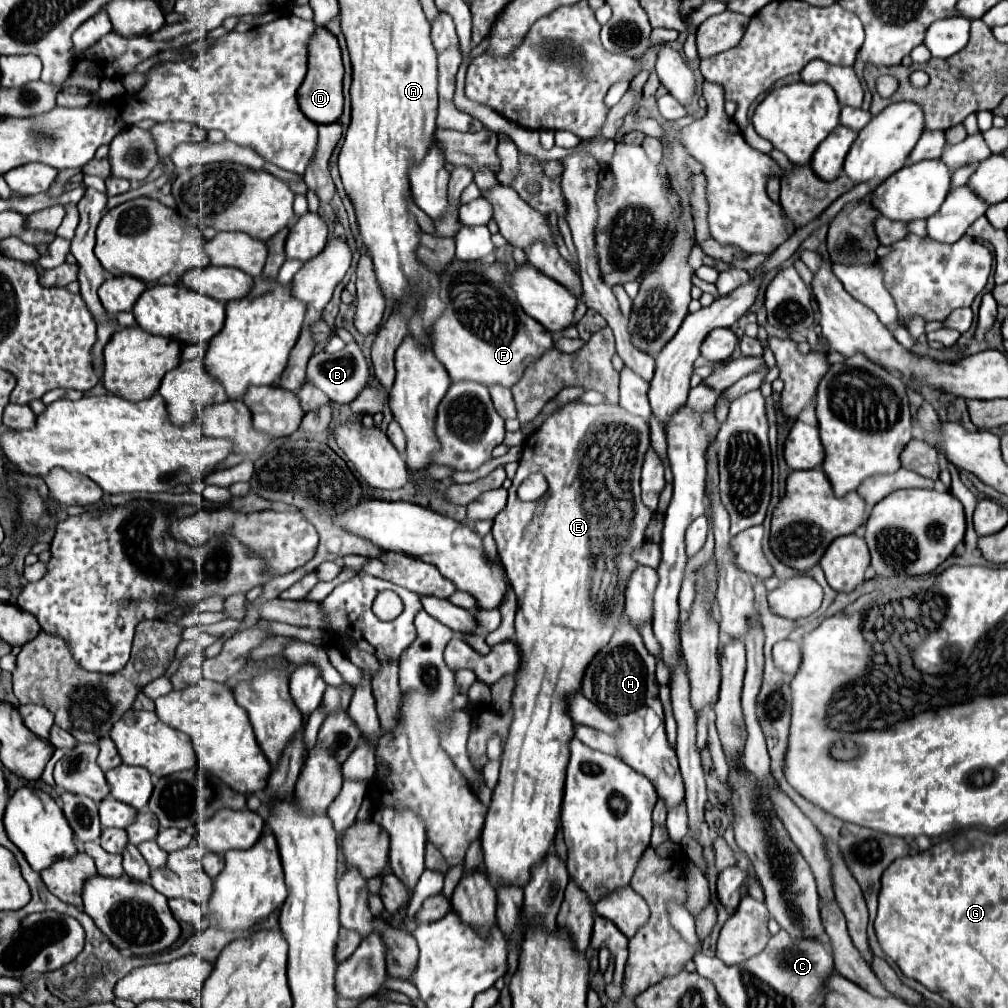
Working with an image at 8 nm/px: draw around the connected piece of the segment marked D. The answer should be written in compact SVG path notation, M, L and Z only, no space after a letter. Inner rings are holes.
M317 27L313 37L307 41L307 59L309 59L309 71L297 91L299 109L313 123L319 123L319 125L335 123L343 113L343 91L341 91L343 89L343 61L341 61L341 49L339 49L337 37L329 33L325 27Z

